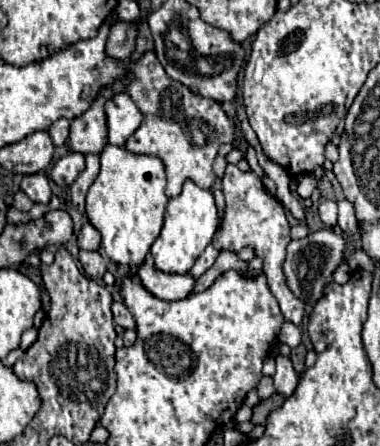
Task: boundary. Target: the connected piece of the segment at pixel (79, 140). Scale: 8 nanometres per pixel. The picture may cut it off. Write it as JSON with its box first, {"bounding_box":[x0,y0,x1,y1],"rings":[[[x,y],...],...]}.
{"bounding_box":[68,86,118,154],"rings":[[[118,86],[104,88],[102,94],[94,100],[90,110],[70,122],[68,146],[72,152],[80,154],[100,154],[106,146],[106,112],[104,104],[116,94]]]}

